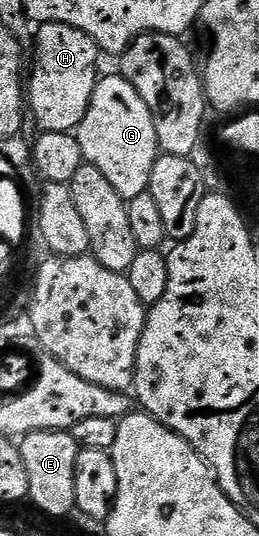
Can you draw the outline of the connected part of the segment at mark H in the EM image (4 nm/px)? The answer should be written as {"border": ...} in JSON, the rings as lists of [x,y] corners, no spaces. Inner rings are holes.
{"border":[[[42,23],[38,26],[37,52],[27,75],[27,111],[33,114],[38,132],[76,132],[95,93],[99,78],[97,55],[97,42],[71,25]]]}

